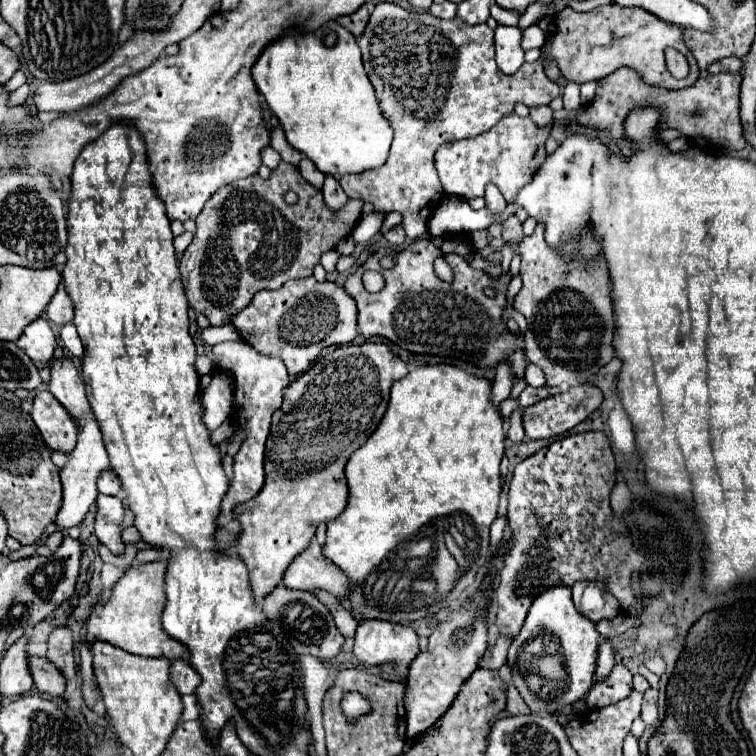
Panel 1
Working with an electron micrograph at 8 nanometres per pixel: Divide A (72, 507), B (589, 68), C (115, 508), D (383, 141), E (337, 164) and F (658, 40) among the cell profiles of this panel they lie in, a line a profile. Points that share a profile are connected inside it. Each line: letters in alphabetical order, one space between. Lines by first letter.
A
B F
C
D E

